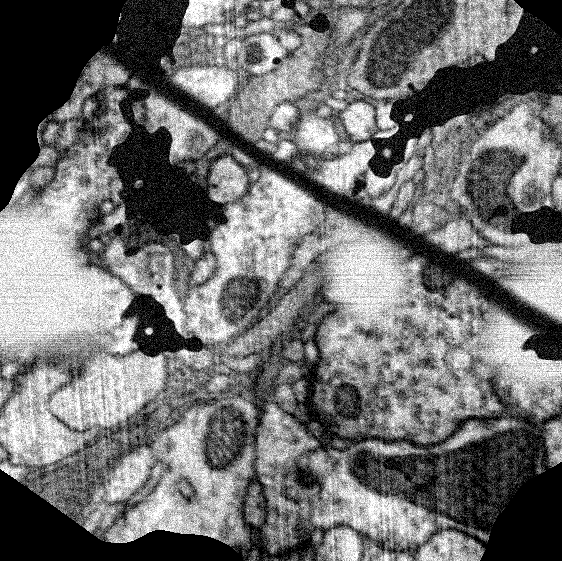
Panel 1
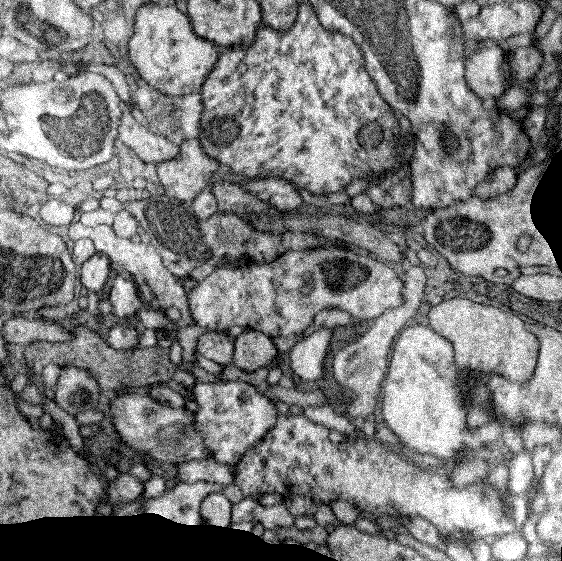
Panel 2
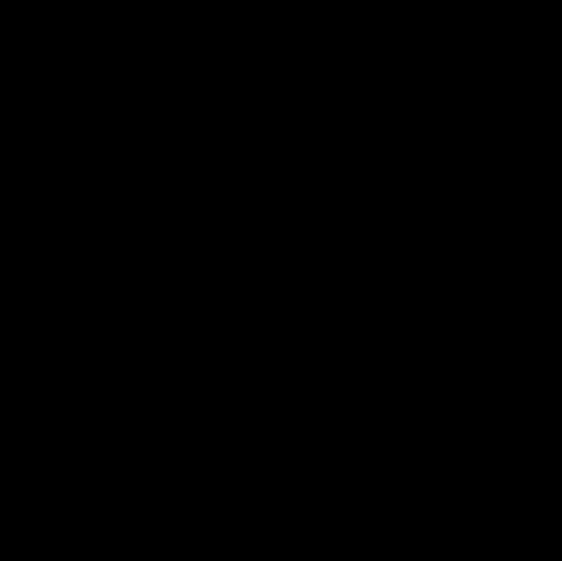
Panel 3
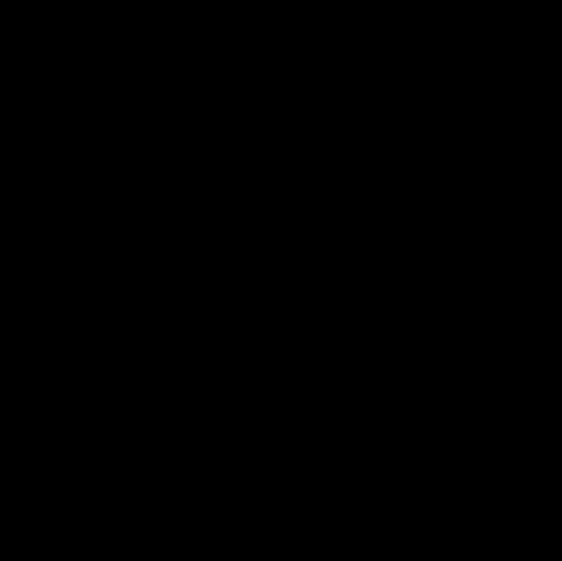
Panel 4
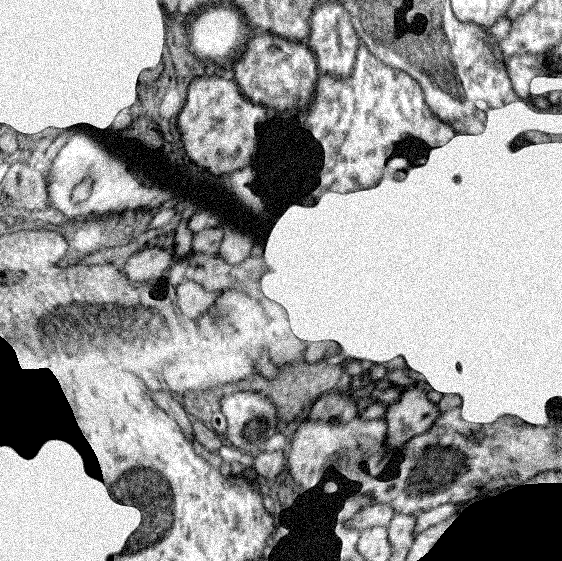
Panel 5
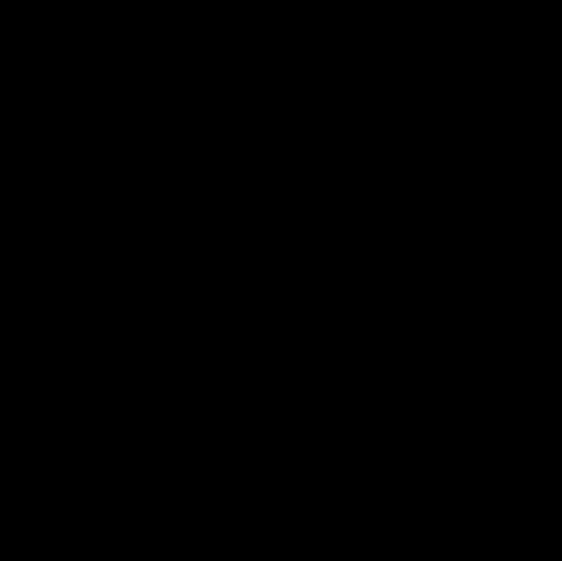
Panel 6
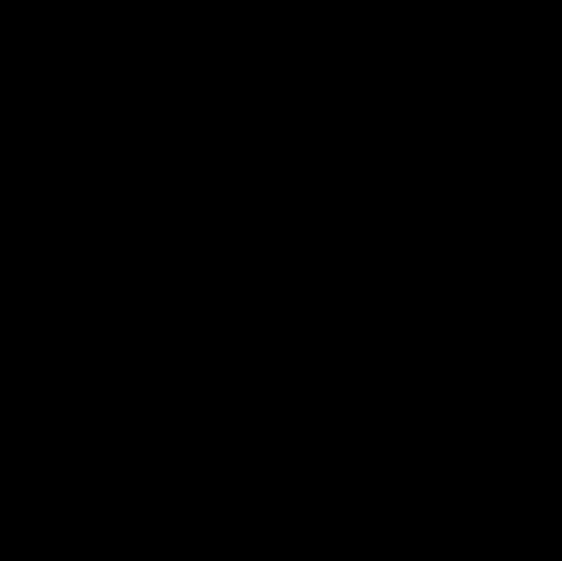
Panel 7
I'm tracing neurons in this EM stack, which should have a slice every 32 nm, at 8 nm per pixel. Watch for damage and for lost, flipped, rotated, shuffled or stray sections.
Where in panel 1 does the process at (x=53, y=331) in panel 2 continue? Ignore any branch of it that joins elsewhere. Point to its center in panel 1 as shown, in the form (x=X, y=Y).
(x=352, y=18)

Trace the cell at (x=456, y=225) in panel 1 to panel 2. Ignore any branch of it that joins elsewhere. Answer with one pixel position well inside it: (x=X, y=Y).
(x=149, y=147)

